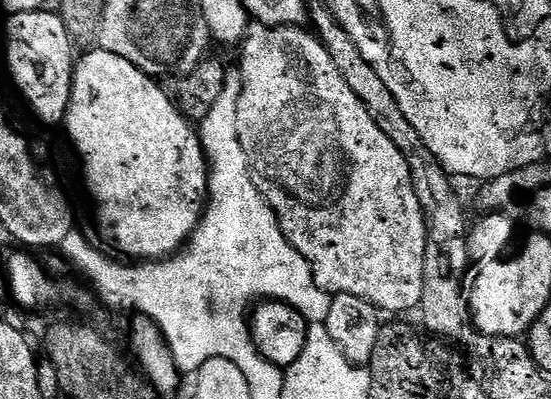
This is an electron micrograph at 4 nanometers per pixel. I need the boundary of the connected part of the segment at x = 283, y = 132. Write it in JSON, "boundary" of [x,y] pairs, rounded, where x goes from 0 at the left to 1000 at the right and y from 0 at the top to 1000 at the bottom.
{"boundary":[[[456,58],[439,93],[439,180],[436,178],[436,246],[428,266],[428,336],[436,356],[436,376],[443,376],[443,396],[450,406],[450,426],[465,476],[483,499],[483,514],[501,536],[512,581],[523,607],[555,649],[566,687],[574,697],[574,717],[599,734],[601,744],[617,737],[646,737],[646,747],[661,747],[661,757],[701,782],[751,782],[762,757],[762,737],[770,717],[770,624],[773,622],[773,549],[751,506],[748,446],[733,386],[719,376],[697,346],[690,316],[675,306],[668,276],[661,276],[661,256],[639,236],[632,206],[617,195],[603,145],[595,145],[595,125],[577,100],[568,78],[550,75],[541,65],[490,70],[483,60]]]}

